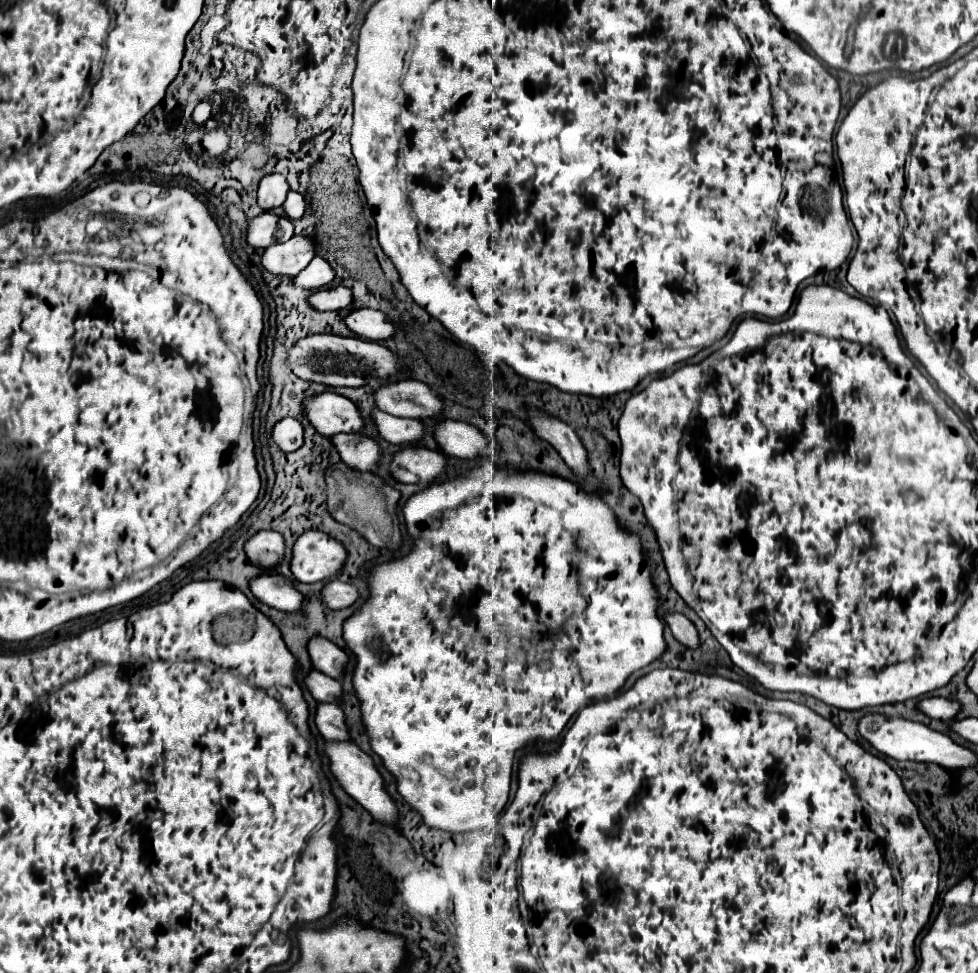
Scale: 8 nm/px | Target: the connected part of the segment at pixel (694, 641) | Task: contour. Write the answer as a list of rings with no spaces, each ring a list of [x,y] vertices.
[[[664,612],[664,622],[670,626],[674,638],[688,648],[698,648],[698,632],[694,624],[680,612]]]

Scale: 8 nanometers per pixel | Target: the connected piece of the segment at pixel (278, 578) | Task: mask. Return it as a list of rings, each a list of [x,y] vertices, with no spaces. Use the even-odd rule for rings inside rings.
[[[270,574],[270,576],[258,576],[250,582],[252,594],[282,612],[300,612],[304,608],[304,594],[298,592],[292,584],[292,580],[284,578],[282,574]]]

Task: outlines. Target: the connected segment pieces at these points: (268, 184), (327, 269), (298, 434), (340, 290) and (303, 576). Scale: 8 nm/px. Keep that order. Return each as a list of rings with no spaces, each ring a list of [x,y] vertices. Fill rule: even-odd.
[[[268,174],[260,180],[258,186],[258,206],[262,210],[274,210],[280,208],[286,200],[286,194],[290,192],[290,184],[286,176],[282,174]]]
[[[316,256],[308,264],[308,268],[304,268],[304,272],[294,276],[294,284],[300,286],[300,288],[316,290],[316,288],[330,284],[334,278],[336,278],[336,270],[330,266],[330,262],[324,260],[322,256]]]
[[[284,418],[276,422],[272,430],[272,440],[280,446],[284,452],[294,452],[304,446],[304,426],[296,418]]]
[[[346,286],[320,290],[312,296],[312,306],[316,310],[342,310],[342,308],[352,308],[352,304],[354,304],[354,294]]]
[[[304,532],[292,550],[292,574],[300,582],[322,582],[342,572],[348,558],[344,544],[324,532]]]

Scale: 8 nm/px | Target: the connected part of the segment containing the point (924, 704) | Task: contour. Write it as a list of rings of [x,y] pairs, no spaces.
[[[926,698],[918,702],[918,710],[934,720],[950,720],[958,714],[960,704],[946,698]]]

